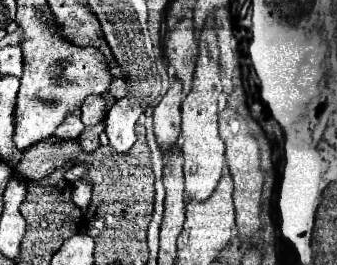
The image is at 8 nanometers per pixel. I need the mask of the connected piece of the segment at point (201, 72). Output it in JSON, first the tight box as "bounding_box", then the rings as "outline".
{"bounding_box":[181,19,223,201],"outline":[[[213,19],[199,33],[199,57],[193,77],[193,89],[187,93],[181,103],[181,153],[183,153],[183,173],[185,173],[185,197],[187,201],[205,201],[215,191],[221,175],[223,175],[223,141],[219,139],[217,129],[217,99],[221,95],[221,79],[219,79],[219,49]]]}

